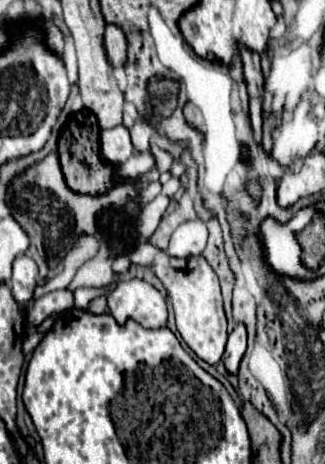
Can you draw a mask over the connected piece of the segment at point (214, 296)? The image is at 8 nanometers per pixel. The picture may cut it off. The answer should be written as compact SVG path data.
M139 243L137 247L132 247L129 250L129 259L137 265L145 265L155 271L157 279L163 283L163 287L169 293L177 329L183 341L191 347L191 351L199 359L215 367L223 359L227 345L227 317L223 311L223 299L221 299L217 275L213 273L209 263L201 255L189 259L173 259L149 243Z

